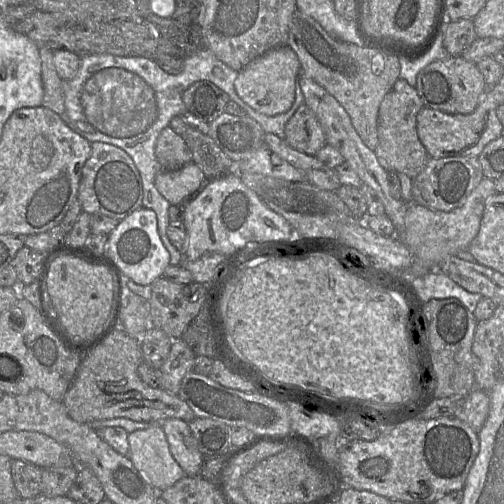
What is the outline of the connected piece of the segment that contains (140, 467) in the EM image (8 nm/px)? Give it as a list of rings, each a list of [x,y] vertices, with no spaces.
[[[161,423],[128,435],[129,454],[135,468],[157,490],[172,486],[186,474],[172,456]]]

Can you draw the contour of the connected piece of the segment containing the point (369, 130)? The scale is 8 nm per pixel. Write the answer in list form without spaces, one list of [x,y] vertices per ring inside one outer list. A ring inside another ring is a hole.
[[[299,10],[290,21],[287,45],[298,57],[301,75],[323,87],[341,104],[362,142],[375,151],[378,145],[378,110],[385,95],[399,79],[399,58],[367,46],[342,42]]]

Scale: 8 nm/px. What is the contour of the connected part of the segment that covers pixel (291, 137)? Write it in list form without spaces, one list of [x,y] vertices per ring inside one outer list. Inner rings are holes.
[[[304,103],[286,123],[284,140],[291,148],[309,156],[315,156],[327,145],[316,116]]]

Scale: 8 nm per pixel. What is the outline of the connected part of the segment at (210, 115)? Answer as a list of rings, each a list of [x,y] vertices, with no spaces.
[[[209,81],[193,83],[182,95],[186,110],[210,123],[225,112],[230,97]]]

